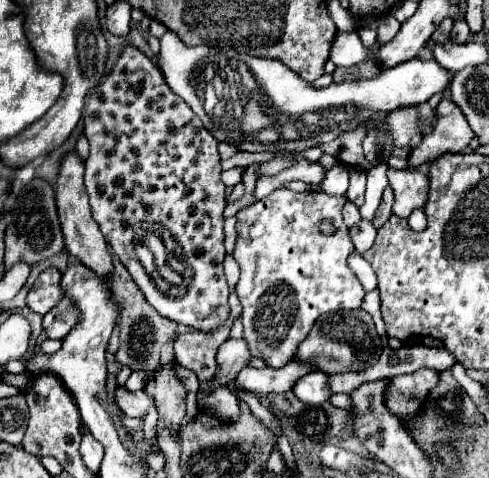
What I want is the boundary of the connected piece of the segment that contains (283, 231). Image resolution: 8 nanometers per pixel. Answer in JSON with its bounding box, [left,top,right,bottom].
[233,189,365,369]

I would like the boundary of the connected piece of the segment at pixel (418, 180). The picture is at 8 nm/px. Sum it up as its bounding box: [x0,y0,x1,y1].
[387,169,429,217]

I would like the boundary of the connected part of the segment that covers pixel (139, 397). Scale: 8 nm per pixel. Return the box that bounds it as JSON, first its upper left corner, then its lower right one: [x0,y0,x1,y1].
[115,387,155,419]

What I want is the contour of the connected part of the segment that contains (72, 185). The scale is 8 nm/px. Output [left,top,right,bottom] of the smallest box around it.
[55,153,113,279]

